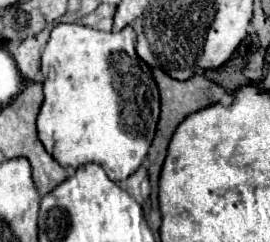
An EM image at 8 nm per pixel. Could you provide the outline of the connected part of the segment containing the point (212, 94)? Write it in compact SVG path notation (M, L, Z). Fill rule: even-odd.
M154 69L154 79L156 79L156 85L158 85L160 93L160 117L157 124L156 137L154 137L154 143L148 151L148 173L150 173L150 185L154 187L154 195L152 195L152 201L156 201L156 185L158 185L158 175L160 175L160 169L162 169L162 163L166 159L166 149L168 149L168 143L170 143L170 137L174 133L174 129L180 125L180 121L184 117L188 117L190 113L196 113L204 107L210 107L214 103L218 103L224 95L224 89L220 85L216 85L214 81L206 79L204 75L194 75L186 81L178 81L178 79L172 79L170 75L166 75L162 69Z

